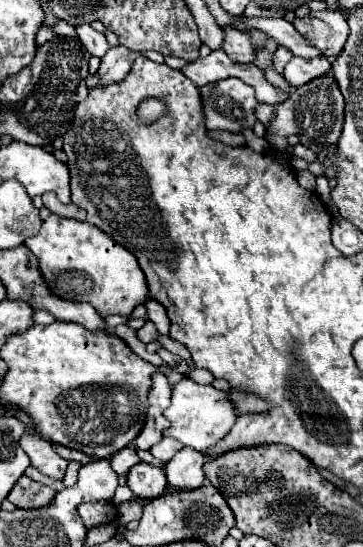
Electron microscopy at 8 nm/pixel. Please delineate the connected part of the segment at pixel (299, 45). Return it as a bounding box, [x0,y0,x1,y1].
[236,17,322,59]

